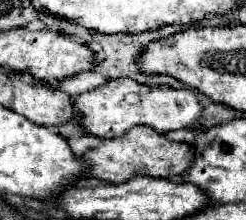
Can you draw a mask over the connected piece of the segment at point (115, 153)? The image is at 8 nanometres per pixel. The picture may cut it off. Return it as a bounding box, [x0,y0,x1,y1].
[85,126,195,184]

